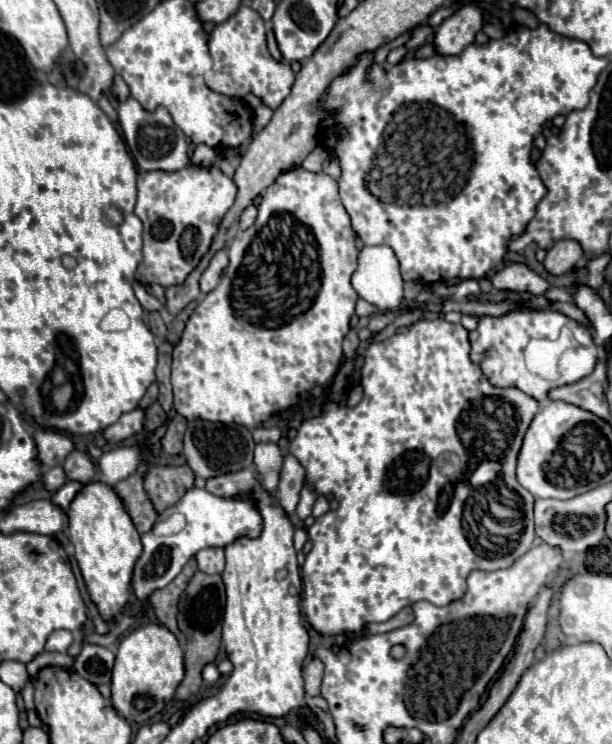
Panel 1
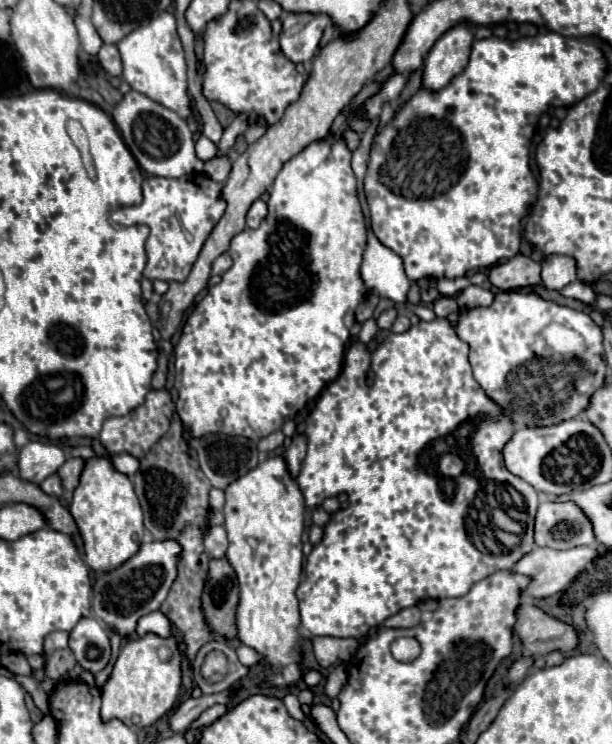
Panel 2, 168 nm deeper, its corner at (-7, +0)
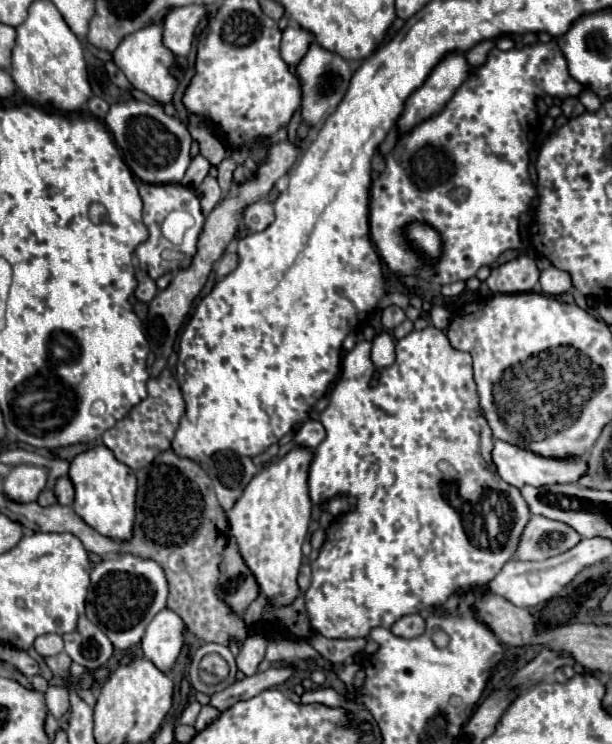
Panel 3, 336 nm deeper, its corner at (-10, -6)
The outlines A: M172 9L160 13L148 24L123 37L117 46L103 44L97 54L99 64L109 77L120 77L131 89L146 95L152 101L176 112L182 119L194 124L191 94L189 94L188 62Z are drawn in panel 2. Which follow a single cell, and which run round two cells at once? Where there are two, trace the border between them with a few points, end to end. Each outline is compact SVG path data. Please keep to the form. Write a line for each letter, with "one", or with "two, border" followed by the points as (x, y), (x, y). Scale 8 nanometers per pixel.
A: two, border (117, 46), (122, 66), (122, 78)

